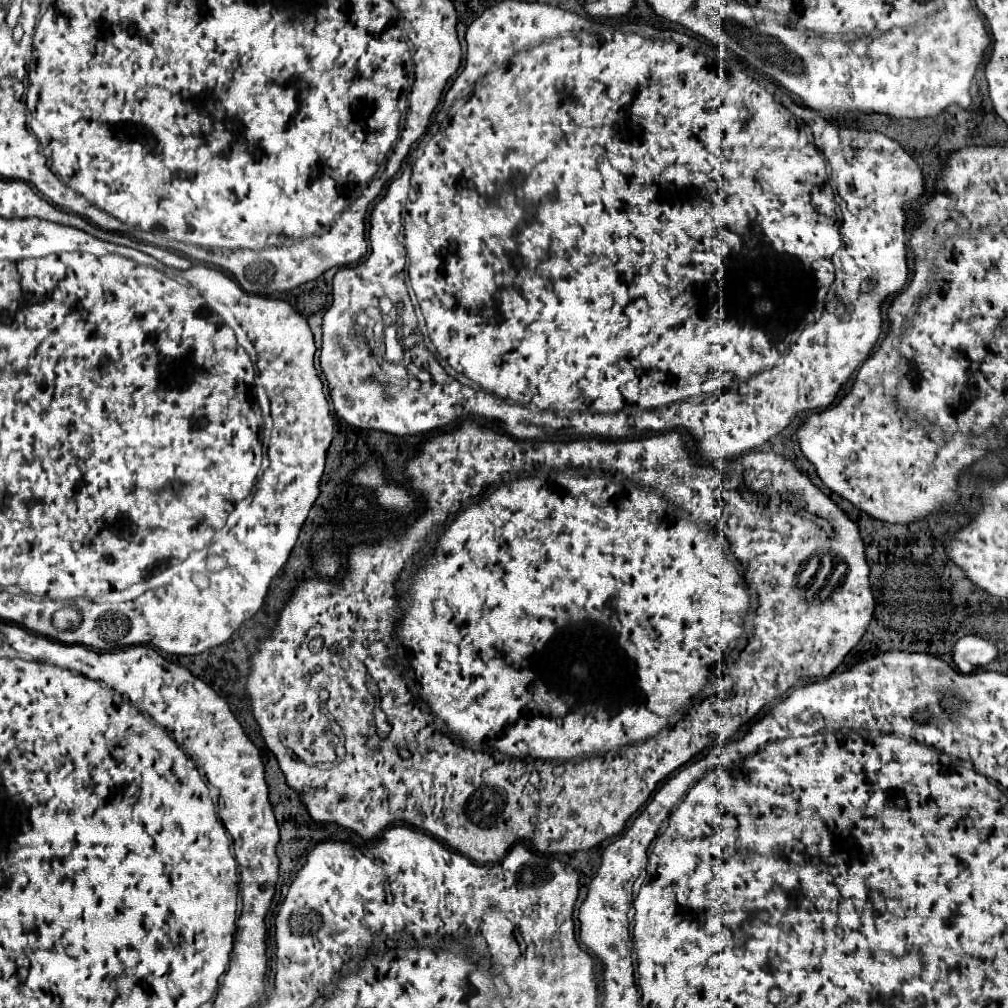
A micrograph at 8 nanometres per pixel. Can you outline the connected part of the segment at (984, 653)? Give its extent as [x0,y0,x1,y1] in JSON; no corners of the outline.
[953,635,999,673]

